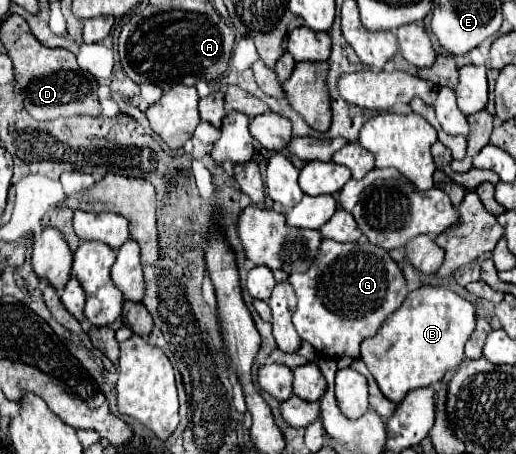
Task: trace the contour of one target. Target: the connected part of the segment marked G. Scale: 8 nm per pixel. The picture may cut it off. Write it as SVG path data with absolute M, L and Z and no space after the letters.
M323 240L315 264L311 264L305 274L291 274L289 282L299 300L293 314L297 334L319 354L329 358L359 358L361 342L375 336L409 294L397 262L393 262L387 250L369 242L341 244Z

